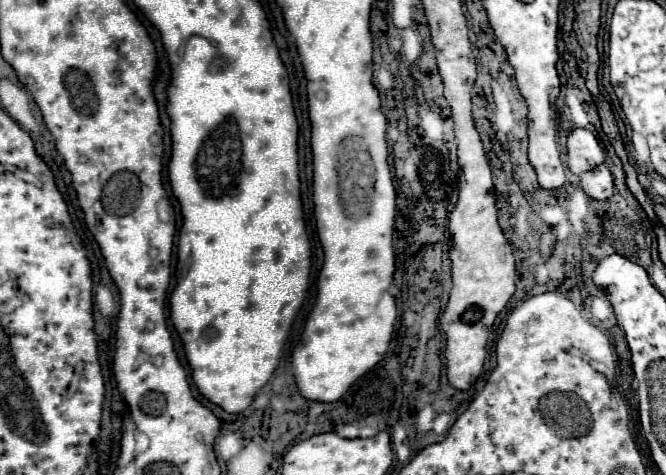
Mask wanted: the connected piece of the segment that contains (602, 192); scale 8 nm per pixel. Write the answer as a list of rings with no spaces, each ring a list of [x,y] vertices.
[[[605,164],[595,166],[581,174],[583,190],[595,200],[607,200],[613,194],[613,178]]]

